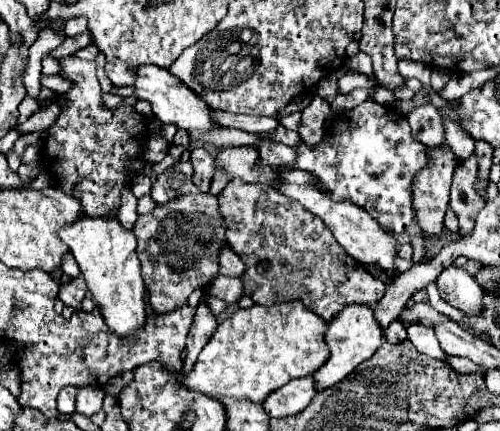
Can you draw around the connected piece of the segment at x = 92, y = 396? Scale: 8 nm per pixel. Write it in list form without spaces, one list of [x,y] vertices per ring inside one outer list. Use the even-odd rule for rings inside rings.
[[[81,387],[77,395],[77,413],[81,415],[95,415],[101,411],[105,391],[101,387]]]

